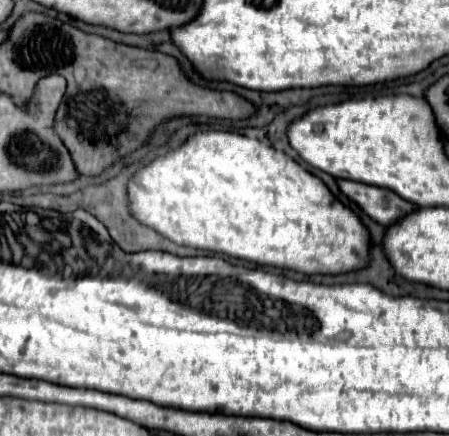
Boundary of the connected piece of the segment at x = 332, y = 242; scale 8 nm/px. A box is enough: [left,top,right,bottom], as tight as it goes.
[127,131,369,275]

